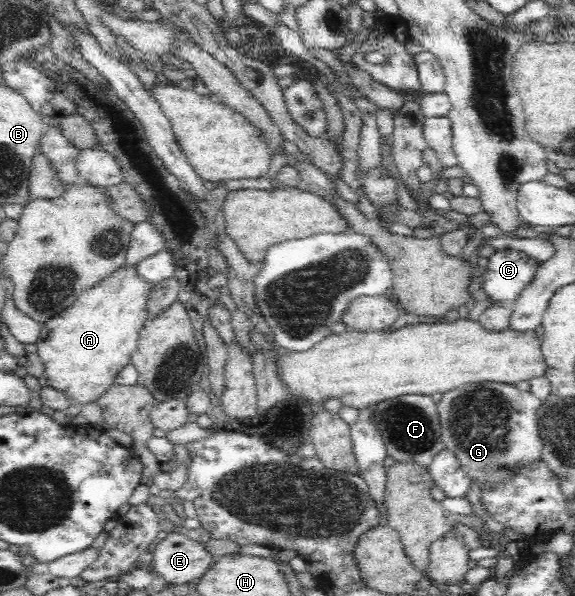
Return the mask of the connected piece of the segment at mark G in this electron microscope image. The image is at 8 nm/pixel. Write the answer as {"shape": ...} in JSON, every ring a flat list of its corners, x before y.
{"shape":[[472,383,459,385,446,390,436,404,441,425,441,438,445,449,450,450,456,458,464,475,474,485,480,487,482,493,490,493,512,483,522,471,536,469,543,462,544,442,540,437,538,409,541,401,533,392,522,392,514,384,509,383]]}

